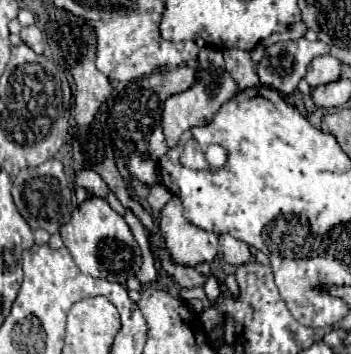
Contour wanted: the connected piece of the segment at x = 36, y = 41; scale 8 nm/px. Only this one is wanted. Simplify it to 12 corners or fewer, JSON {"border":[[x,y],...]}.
{"border":[[38,26],[22,28],[20,38],[36,54],[44,50]]}

